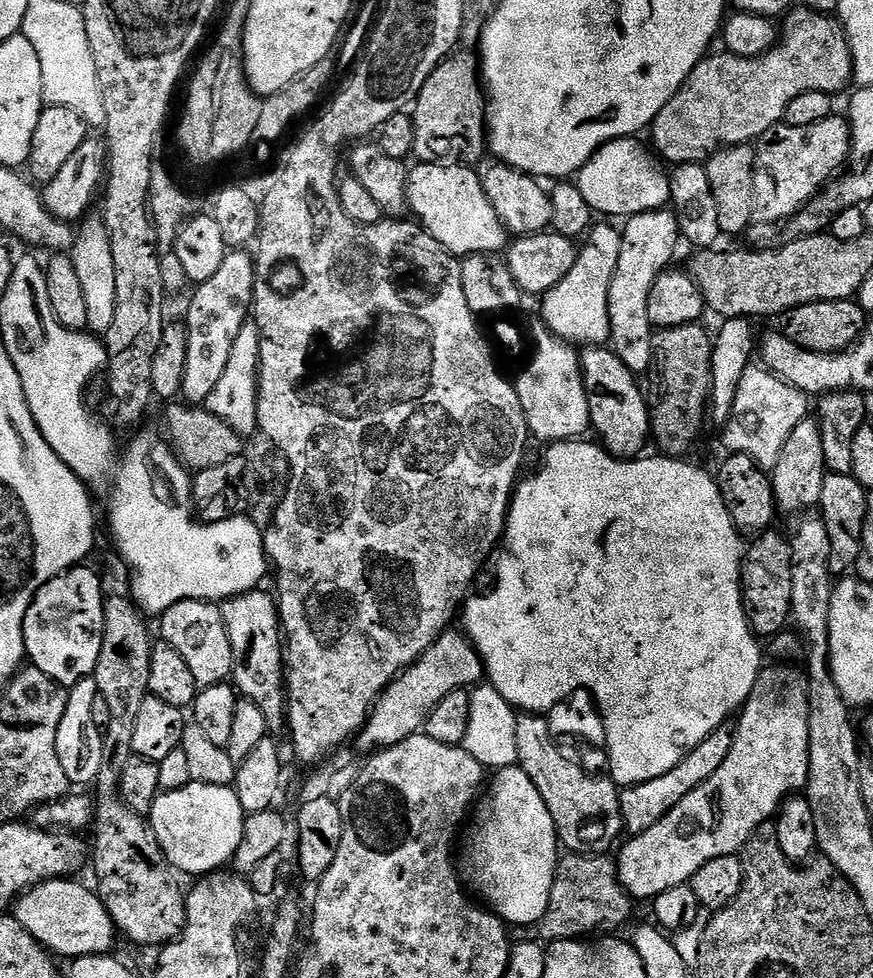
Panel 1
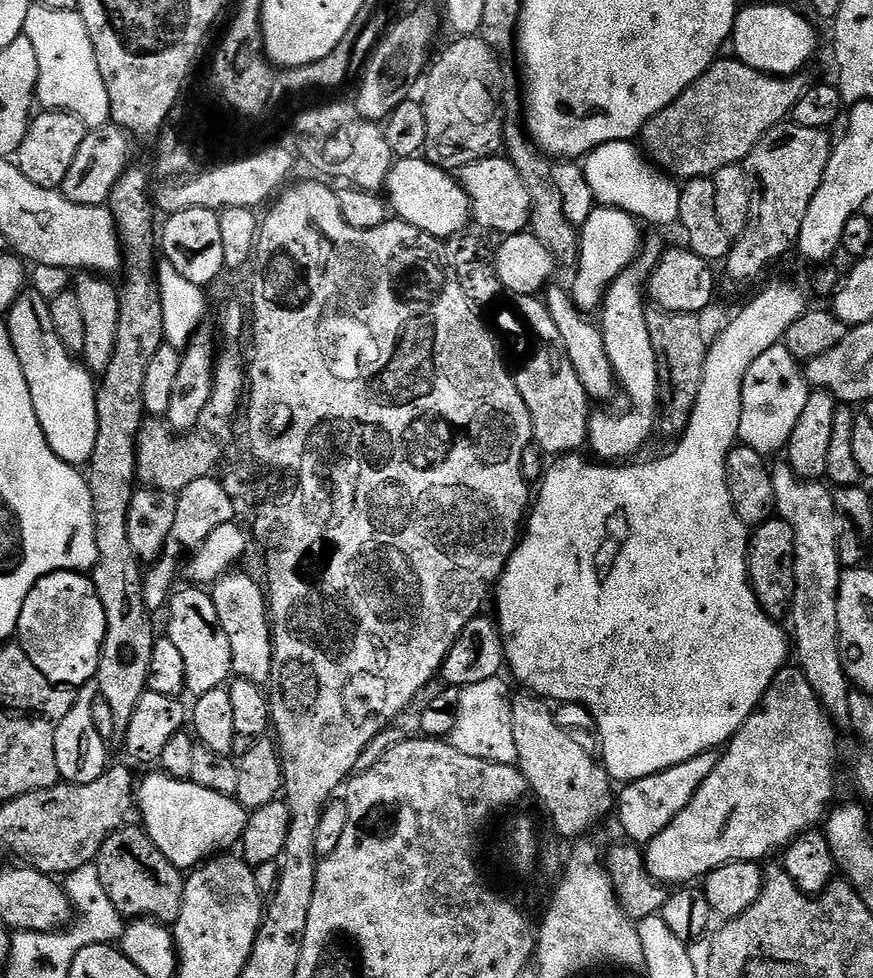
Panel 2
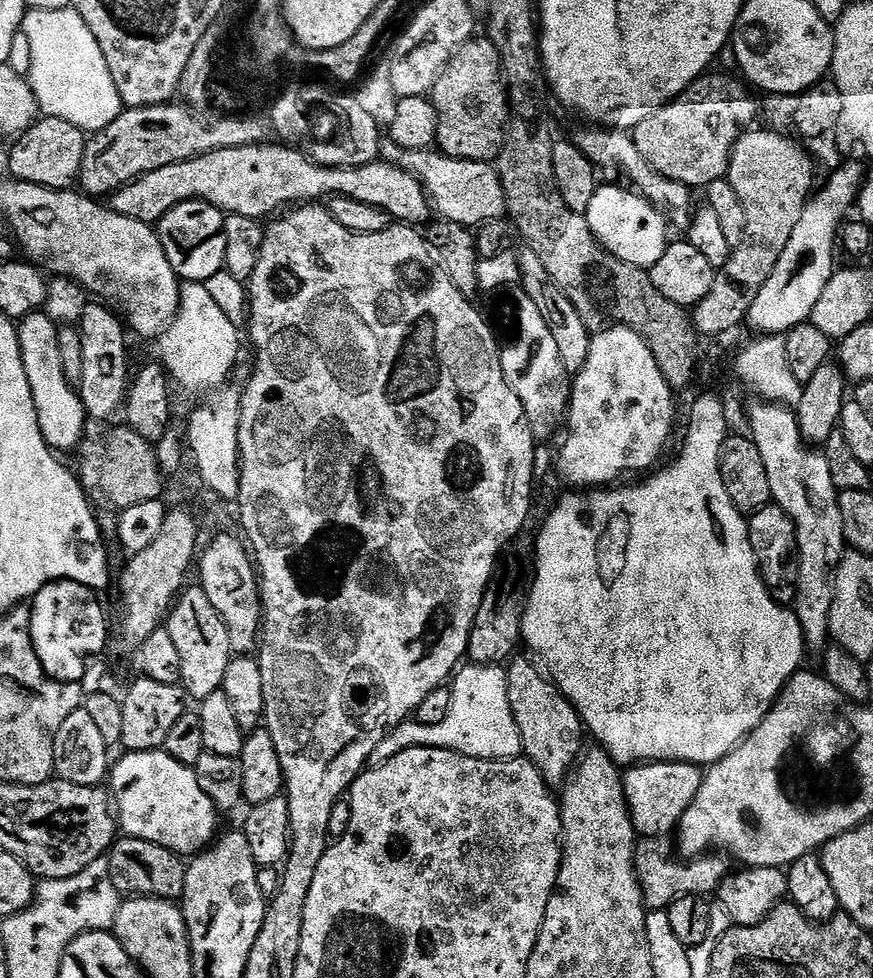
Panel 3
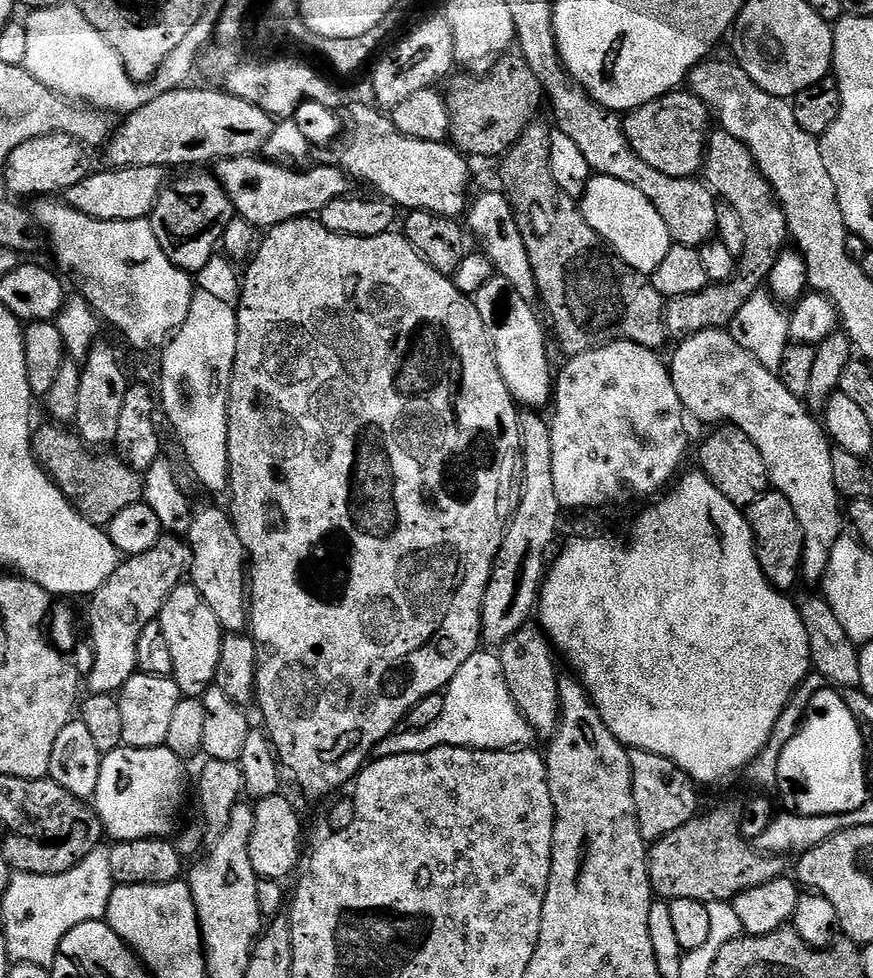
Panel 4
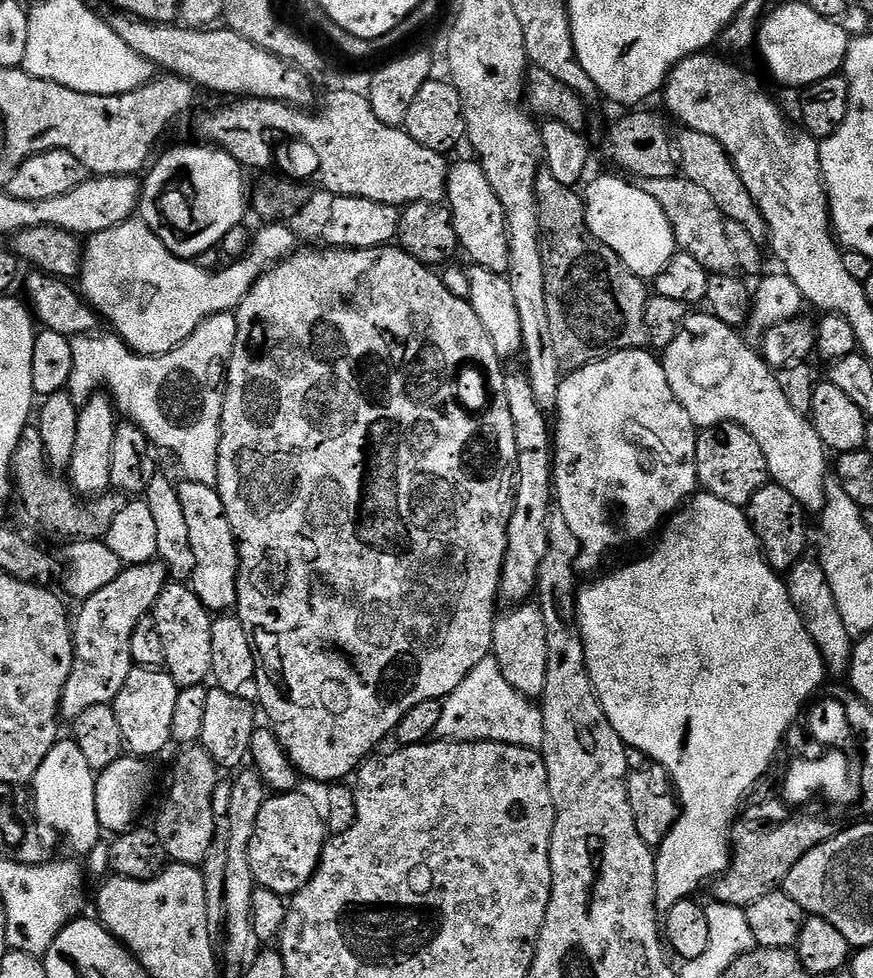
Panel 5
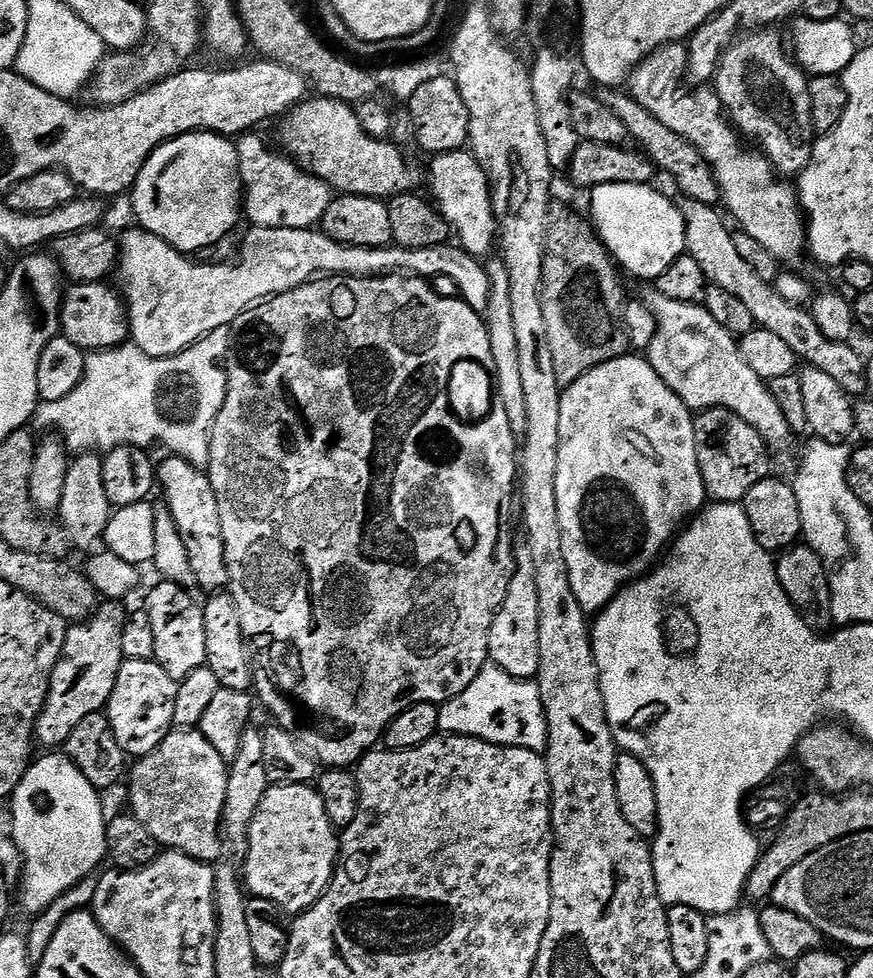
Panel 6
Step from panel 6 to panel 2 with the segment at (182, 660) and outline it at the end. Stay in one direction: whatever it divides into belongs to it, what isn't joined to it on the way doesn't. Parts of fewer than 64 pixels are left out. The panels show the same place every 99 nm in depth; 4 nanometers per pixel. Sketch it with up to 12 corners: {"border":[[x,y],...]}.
{"border":[[203,587],[173,591],[166,634],[186,689],[229,683],[230,638]]}

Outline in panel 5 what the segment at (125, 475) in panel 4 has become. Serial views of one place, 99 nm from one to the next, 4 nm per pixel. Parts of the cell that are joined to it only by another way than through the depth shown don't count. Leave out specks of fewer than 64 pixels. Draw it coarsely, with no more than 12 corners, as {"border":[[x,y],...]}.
{"border":[[22,430],[15,499],[32,524],[65,541],[107,537],[120,494],[85,498],[52,476],[42,434]]}

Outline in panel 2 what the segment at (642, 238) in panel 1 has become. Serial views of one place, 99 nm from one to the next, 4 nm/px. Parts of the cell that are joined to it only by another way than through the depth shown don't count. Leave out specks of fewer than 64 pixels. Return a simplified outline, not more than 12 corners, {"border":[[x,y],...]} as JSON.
{"border":[[642,251],[604,294],[598,327],[632,403],[588,421],[589,449],[624,462],[658,424],[660,379],[646,285]]}

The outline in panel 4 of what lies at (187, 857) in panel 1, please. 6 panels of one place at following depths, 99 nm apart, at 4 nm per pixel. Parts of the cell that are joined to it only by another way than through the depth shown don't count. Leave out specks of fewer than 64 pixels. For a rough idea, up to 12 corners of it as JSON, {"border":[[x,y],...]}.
{"border":[[166,747],[103,753],[94,797],[116,842],[171,837],[188,796]]}

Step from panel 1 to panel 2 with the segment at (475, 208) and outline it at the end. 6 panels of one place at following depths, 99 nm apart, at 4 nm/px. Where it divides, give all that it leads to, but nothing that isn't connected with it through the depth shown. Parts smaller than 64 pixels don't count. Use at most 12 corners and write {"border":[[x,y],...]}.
{"border":[[396,160],[386,203],[397,221],[441,242],[472,220],[451,171]]}

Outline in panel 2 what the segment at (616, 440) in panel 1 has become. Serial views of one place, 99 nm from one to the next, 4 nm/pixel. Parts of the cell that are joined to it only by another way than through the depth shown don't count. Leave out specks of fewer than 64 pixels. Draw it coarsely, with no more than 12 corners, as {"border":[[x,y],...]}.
{"border":[[547,289],[558,326],[589,401],[622,389],[599,327],[565,289]]}

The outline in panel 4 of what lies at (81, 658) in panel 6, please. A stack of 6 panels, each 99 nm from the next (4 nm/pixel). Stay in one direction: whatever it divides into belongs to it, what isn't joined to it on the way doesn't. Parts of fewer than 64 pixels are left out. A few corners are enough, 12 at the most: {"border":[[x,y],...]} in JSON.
{"border":[[165,535],[92,593],[91,694],[119,693],[138,638],[186,576]]}

